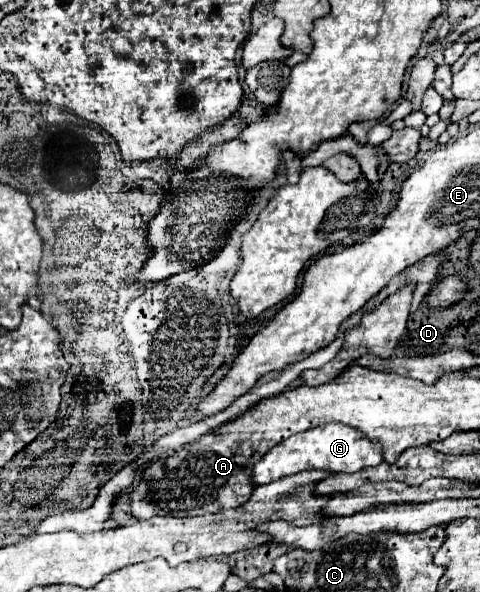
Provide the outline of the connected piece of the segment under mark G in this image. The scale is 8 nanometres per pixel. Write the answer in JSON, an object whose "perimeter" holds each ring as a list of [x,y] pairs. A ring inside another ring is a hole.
{"perimeter":[[[326,423],[326,425],[312,427],[304,433],[292,435],[290,439],[272,447],[256,463],[256,467],[252,471],[252,481],[256,487],[268,485],[276,479],[296,475],[306,469],[322,469],[322,471],[330,471],[330,473],[356,473],[364,467],[382,463],[384,461],[382,455],[384,455],[382,447],[378,443],[372,443],[362,431],[358,431],[350,425],[342,425],[342,423]]]}

